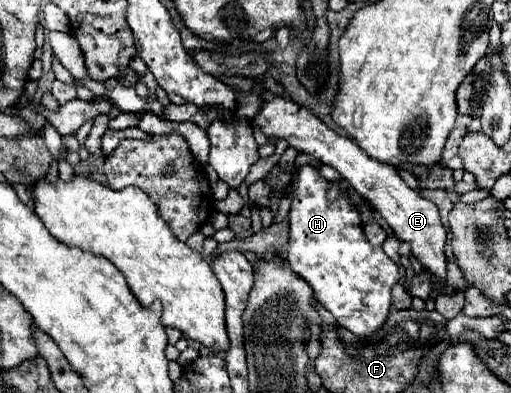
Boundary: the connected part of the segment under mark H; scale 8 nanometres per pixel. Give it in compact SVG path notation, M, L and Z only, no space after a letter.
M299 166L295 170L291 180L293 198L291 198L291 210L289 210L289 244L287 244L289 266L295 274L299 274L299 278L311 284L311 290L315 292L317 302L335 316L339 326L351 330L357 336L369 336L377 328L381 328L383 322L387 320L389 306L393 302L391 288L399 282L397 264L383 252L381 246L369 244L369 240L363 234L361 216L355 210L355 206L349 202L343 190L333 202L327 200L329 186L331 184L313 166Z

